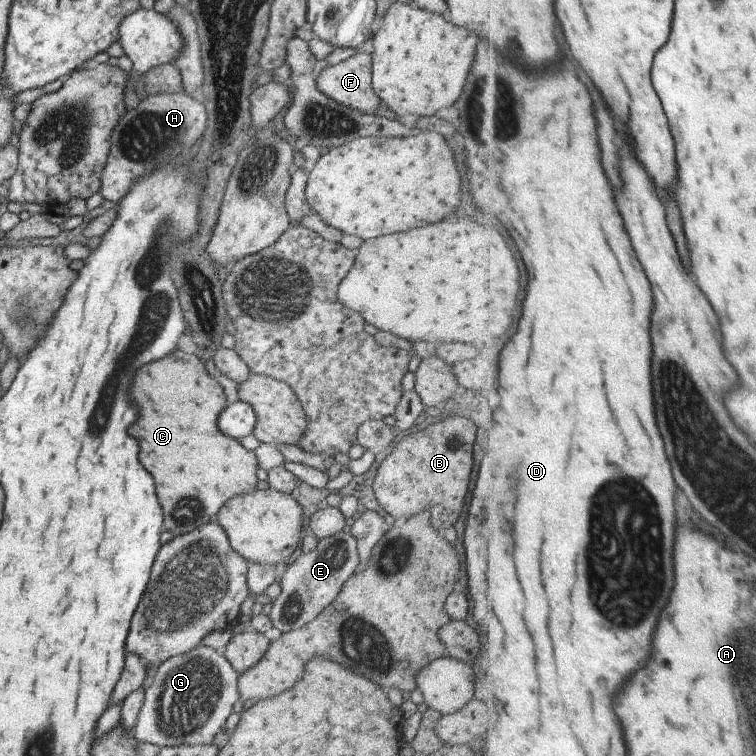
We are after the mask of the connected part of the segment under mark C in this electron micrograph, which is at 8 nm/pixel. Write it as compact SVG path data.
M175 349L173 350L173 354L169 354L169 356L165 356L165 358L159 358L157 362L149 362L149 366L141 366L141 368L135 370L135 374L133 374L133 386L129 386L129 398L131 398L131 402L141 402L141 414L139 414L139 420L131 426L131 436L135 436L137 442L139 442L139 460L141 460L141 466L151 474L151 478L153 478L153 482L155 482L155 494L157 494L159 506L161 506L161 510L163 510L163 528L167 528L167 530L173 532L173 534L185 534L185 532L193 530L196 526L213 521L216 512L228 498L251 492L255 488L255 483L258 480L255 477L255 470L257 469L255 454L243 448L239 440L225 436L218 429L216 418L227 402L225 401L221 386L214 378L211 378L205 370L202 359Z

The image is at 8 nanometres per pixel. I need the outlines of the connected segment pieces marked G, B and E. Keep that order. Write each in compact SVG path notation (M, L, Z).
M201 645L187 652L166 658L158 667L151 685L144 691L144 699L139 709L131 734L135 742L149 742L159 747L177 745L205 745L225 724L232 713L231 706L239 698L236 680L238 672L226 661L222 651Z
M464 413L454 417L443 416L439 422L432 422L425 428L419 428L415 433L403 436L376 469L372 490L380 507L393 518L400 516L407 518L439 504L439 506L445 506L443 510L447 512L451 520L453 516L459 516L465 494L467 494L469 474L473 470L471 466L473 438L475 438L475 426L468 414Z
M339 531L318 539L315 548L301 553L279 577L280 592L272 602L268 617L281 633L301 628L311 622L340 591L342 584L358 566L356 540L349 532Z

